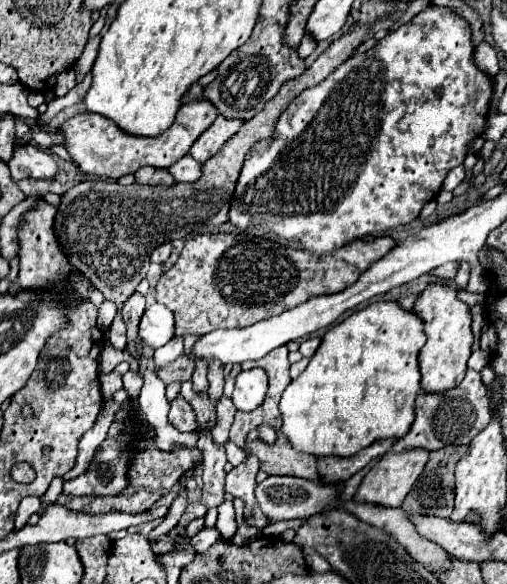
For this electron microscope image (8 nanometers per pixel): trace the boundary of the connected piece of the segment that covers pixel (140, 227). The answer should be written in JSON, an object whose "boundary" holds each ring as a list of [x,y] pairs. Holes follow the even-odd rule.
{"boundary":[[[354,25],[352,33],[334,39],[330,47],[302,73],[302,77],[286,81],[280,87],[278,95],[266,101],[264,109],[256,117],[246,121],[246,125],[242,125],[242,129],[230,141],[226,141],[226,145],[214,157],[202,163],[202,177],[198,181],[176,183],[170,187],[140,183],[134,183],[132,187],[120,187],[112,181],[82,181],[68,189],[62,195],[58,213],[54,217],[54,233],[70,265],[84,273],[108,301],[120,305],[126,301],[126,297],[134,293],[136,285],[146,277],[150,253],[158,245],[166,241],[210,233],[222,223],[226,223],[234,185],[250,145],[258,139],[270,137],[282,109],[304,89],[318,85],[338,65],[342,65],[354,51],[354,47],[358,47],[364,41],[366,31],[366,25]],[[130,197],[134,197],[134,205],[128,203]],[[162,199],[170,201],[170,205],[162,205]]]}

